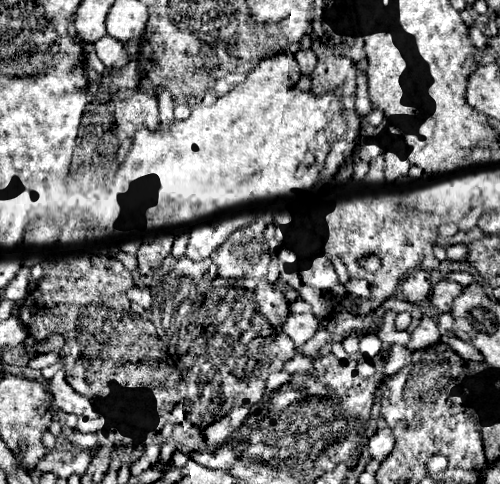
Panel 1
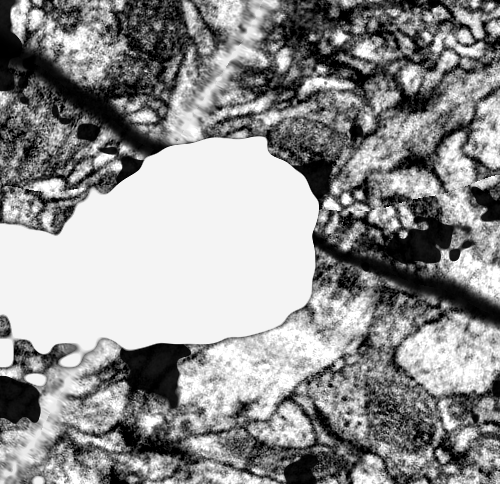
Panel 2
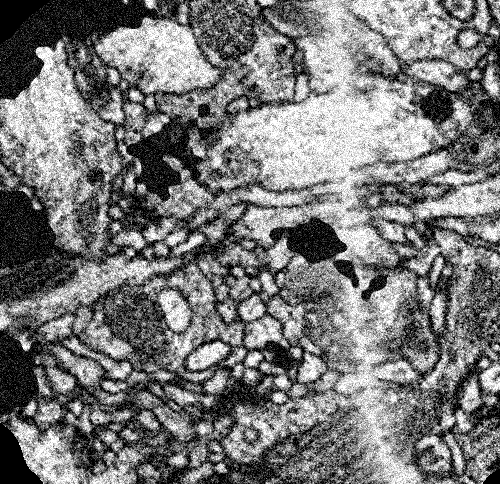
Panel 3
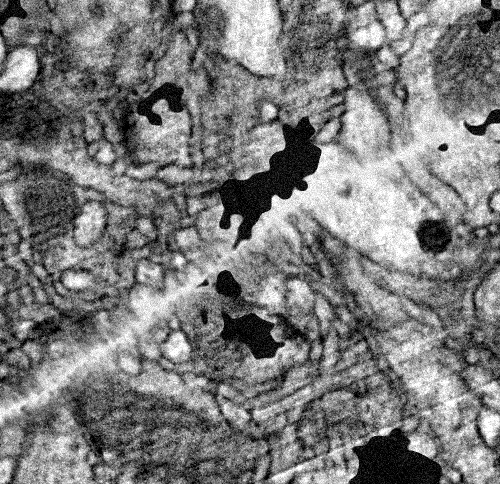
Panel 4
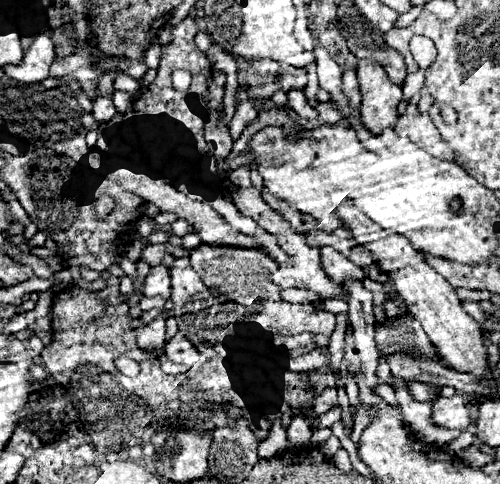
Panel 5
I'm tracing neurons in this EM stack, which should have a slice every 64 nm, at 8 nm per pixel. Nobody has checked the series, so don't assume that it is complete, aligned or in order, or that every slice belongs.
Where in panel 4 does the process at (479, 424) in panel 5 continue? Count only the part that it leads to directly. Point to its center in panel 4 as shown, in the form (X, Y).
(479, 466)

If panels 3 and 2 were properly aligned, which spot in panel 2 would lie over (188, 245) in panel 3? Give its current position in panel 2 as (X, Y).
(326, 232)

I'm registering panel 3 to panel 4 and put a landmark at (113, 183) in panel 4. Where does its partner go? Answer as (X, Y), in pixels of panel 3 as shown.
(166, 261)

